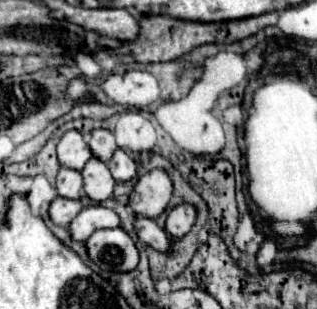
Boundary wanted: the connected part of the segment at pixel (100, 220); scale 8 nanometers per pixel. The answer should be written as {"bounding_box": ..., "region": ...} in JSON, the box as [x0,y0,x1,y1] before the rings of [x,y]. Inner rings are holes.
{"bounding_box":[69,205,119,241],"region":[[[91,205],[85,207],[71,223],[69,223],[69,233],[71,239],[75,241],[87,241],[89,235],[97,229],[109,229],[109,227],[117,227],[119,225],[119,217],[113,209],[107,209],[103,205]]]}

